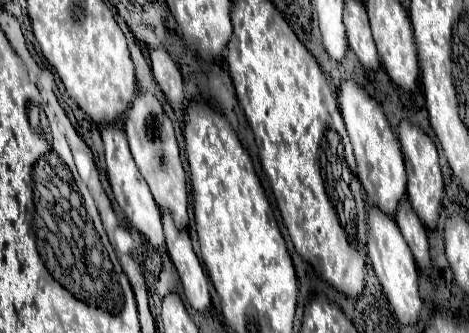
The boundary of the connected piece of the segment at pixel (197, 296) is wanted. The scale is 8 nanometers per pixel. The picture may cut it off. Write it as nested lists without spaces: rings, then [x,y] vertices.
[[[163,215],[163,229],[165,229],[165,239],[167,239],[167,253],[181,277],[183,291],[185,291],[189,305],[199,313],[207,311],[211,305],[209,281],[197,255],[193,253],[189,233],[175,229],[171,215]]]

